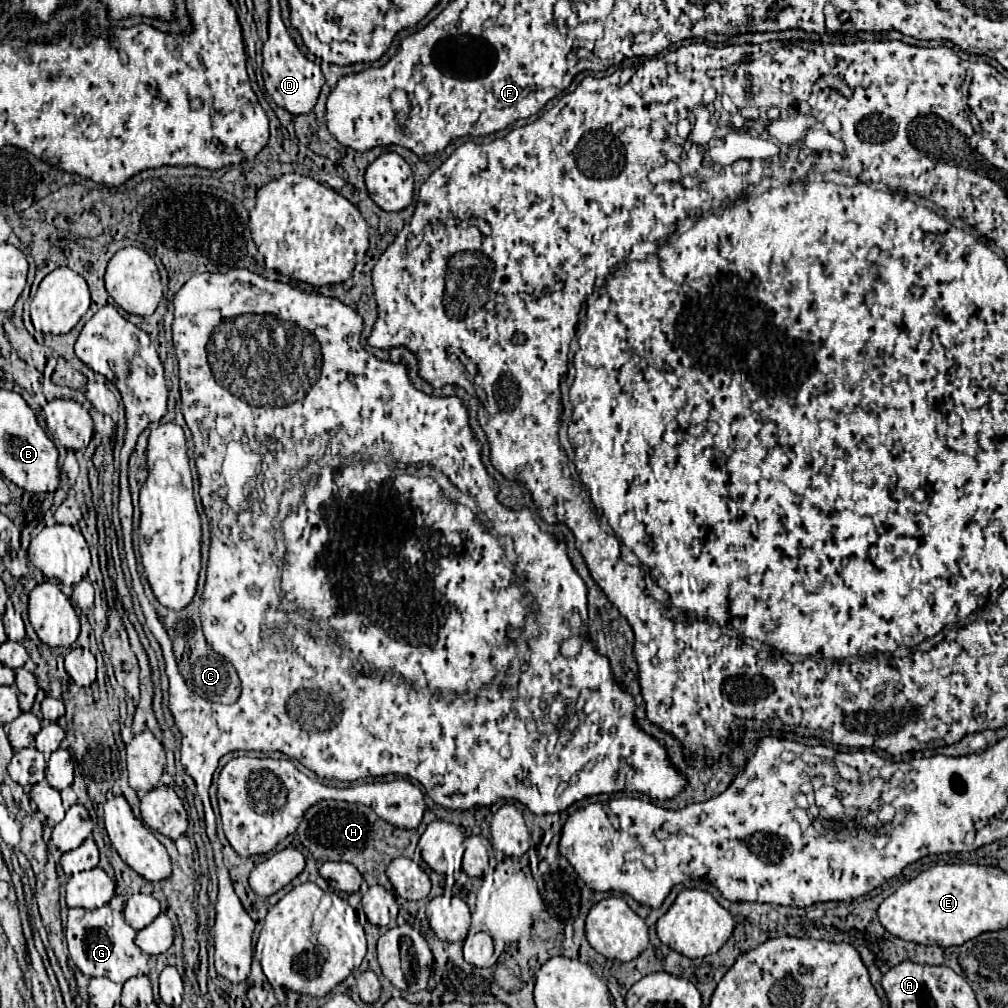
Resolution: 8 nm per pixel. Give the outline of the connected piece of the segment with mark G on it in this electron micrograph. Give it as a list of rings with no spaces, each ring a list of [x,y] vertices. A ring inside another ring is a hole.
[[[102,906],[96,910],[86,908],[70,908],[66,922],[66,942],[70,950],[70,960],[82,970],[84,976],[106,976],[112,982],[124,984],[134,976],[148,974],[148,958],[134,944],[136,930],[124,920],[122,912],[112,910],[110,906]]]

